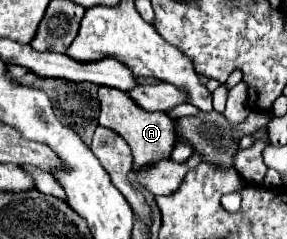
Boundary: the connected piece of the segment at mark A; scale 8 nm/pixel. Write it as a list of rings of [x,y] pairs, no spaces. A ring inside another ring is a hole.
[[[103,85],[99,87],[99,103],[101,103],[99,125],[113,129],[115,133],[123,135],[123,139],[129,143],[133,151],[133,161],[135,161],[133,171],[169,157],[173,139],[175,139],[175,127],[173,127],[173,119],[167,113],[143,111],[127,93],[117,91],[113,87],[103,87]]]

